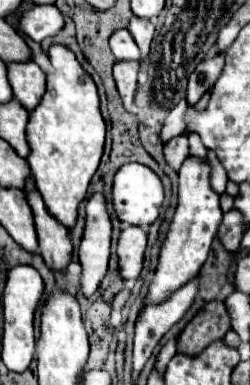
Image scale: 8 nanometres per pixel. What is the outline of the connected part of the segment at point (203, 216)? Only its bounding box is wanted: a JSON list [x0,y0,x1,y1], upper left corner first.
[143,156,223,306]

